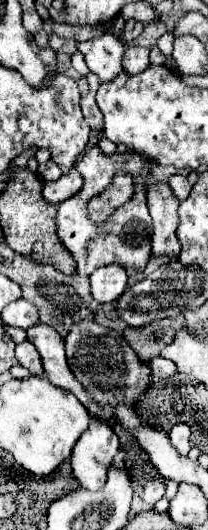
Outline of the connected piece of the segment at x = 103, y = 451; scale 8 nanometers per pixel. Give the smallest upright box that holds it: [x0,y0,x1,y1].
[72,420,118,490]

